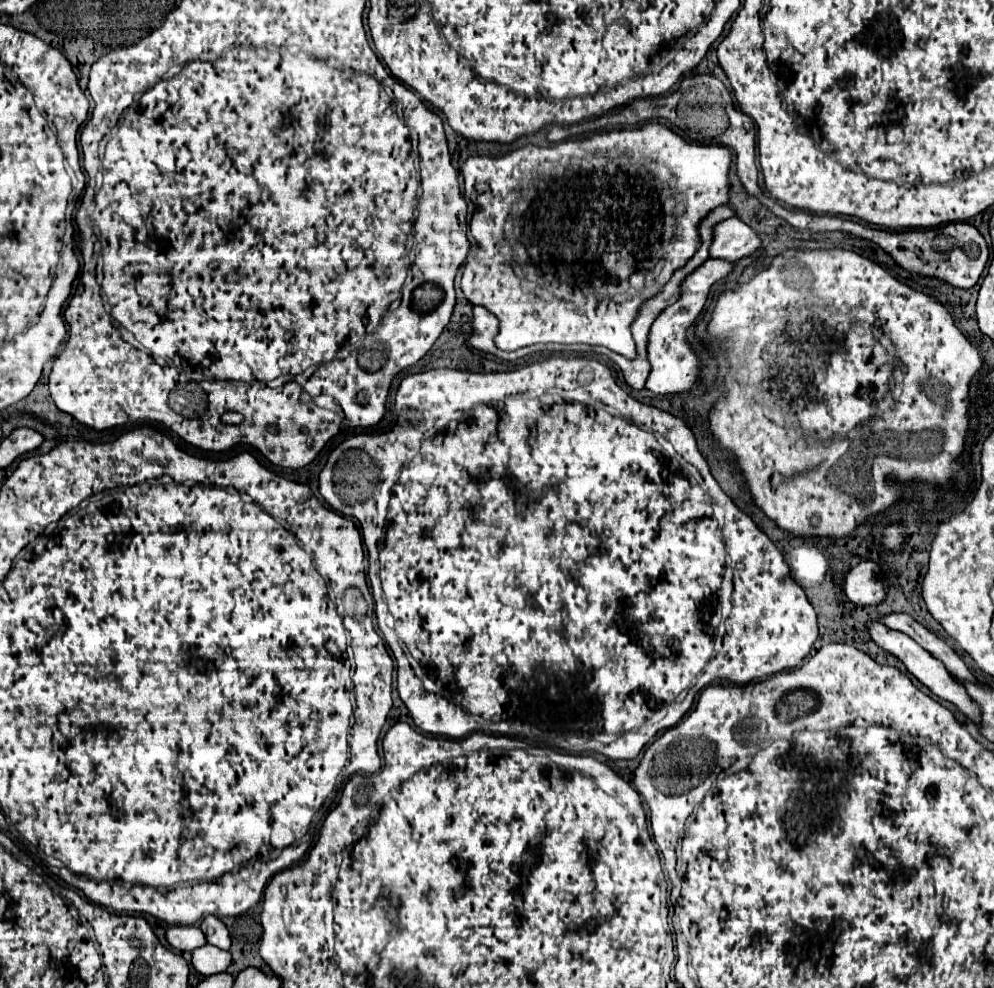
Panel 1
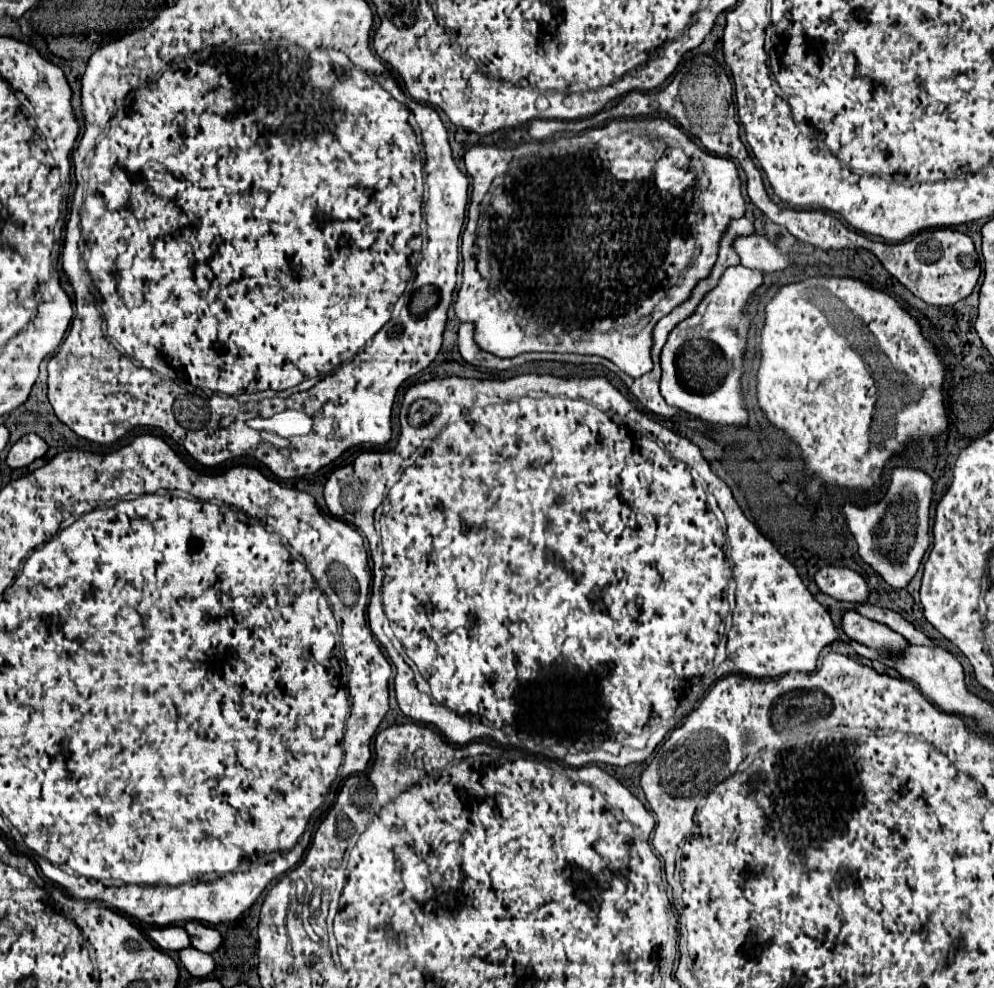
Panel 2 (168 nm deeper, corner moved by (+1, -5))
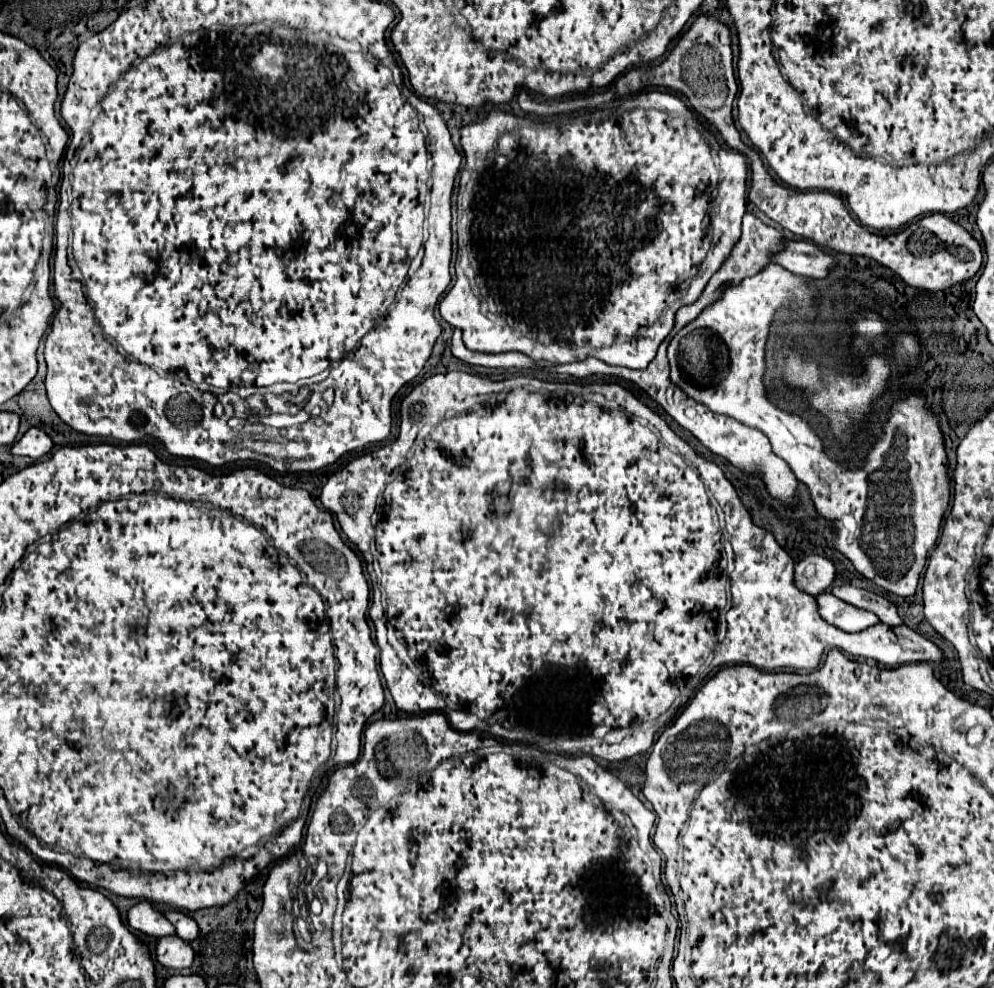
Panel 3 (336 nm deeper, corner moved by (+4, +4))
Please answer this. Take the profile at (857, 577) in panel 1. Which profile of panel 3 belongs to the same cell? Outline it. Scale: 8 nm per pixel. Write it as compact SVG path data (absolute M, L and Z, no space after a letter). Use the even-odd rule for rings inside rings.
M807 555L795 563L795 585L813 597L831 587L833 575L833 563L821 555Z

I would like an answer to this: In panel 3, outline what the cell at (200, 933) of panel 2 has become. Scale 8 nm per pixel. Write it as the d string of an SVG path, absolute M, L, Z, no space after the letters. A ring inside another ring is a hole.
M167 909L167 911L163 911L163 915L171 921L171 925L175 925L175 935L177 937L181 937L185 941L193 941L199 935L197 923L189 915L185 915L181 911L175 911L175 909Z

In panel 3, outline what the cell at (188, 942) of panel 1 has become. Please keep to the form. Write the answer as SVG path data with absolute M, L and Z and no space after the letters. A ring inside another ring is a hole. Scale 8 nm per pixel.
M139 901L137 905L129 907L127 923L131 929L151 937L175 935L173 925L165 917L161 917L161 911L155 905L149 905L149 901Z

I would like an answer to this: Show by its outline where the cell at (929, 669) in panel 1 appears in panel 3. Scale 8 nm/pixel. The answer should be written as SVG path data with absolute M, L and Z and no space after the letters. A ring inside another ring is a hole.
M821 593L815 597L815 601L817 601L819 615L827 623L831 623L843 631L863 631L863 629L879 623L879 619L873 613L851 607L831 593Z

